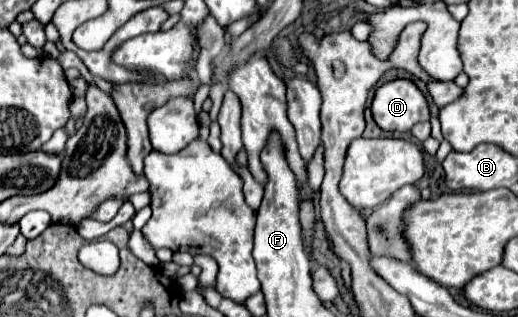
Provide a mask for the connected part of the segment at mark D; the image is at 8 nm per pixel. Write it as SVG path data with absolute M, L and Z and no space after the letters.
M395 79L375 91L371 103L373 119L383 131L411 131L413 125L429 121L425 95L411 79Z

